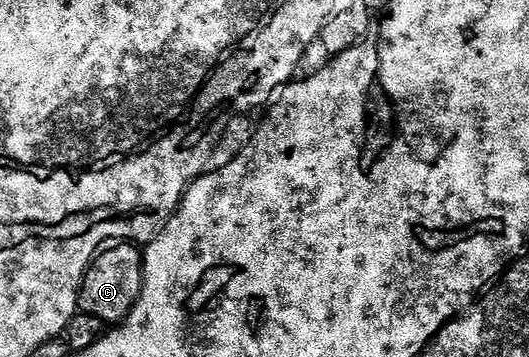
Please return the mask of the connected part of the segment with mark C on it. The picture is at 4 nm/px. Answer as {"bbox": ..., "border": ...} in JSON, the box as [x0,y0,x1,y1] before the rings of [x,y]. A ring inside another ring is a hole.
{"bbox":[79,241,143,325],"border":[[[119,241],[95,256],[85,273],[79,290],[79,311],[92,315],[106,325],[118,325],[127,318],[133,305],[141,297],[143,288],[143,251],[134,242]]]}

